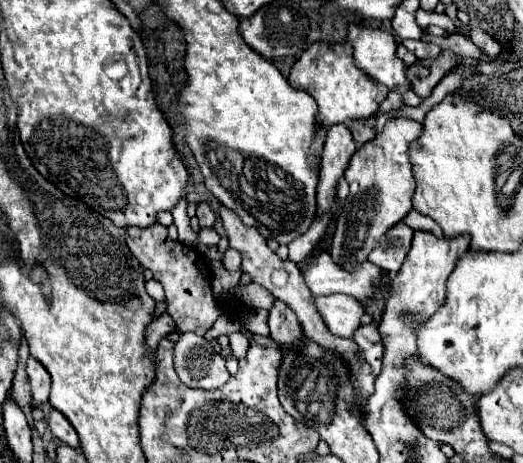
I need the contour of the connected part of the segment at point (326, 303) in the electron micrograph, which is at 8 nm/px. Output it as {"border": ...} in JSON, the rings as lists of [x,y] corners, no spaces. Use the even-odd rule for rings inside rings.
{"border":[[[325,295],[315,297],[315,305],[325,319],[325,325],[329,331],[337,337],[353,337],[353,331],[361,325],[361,317],[365,313],[363,305],[359,301],[353,301],[347,295]]]}

